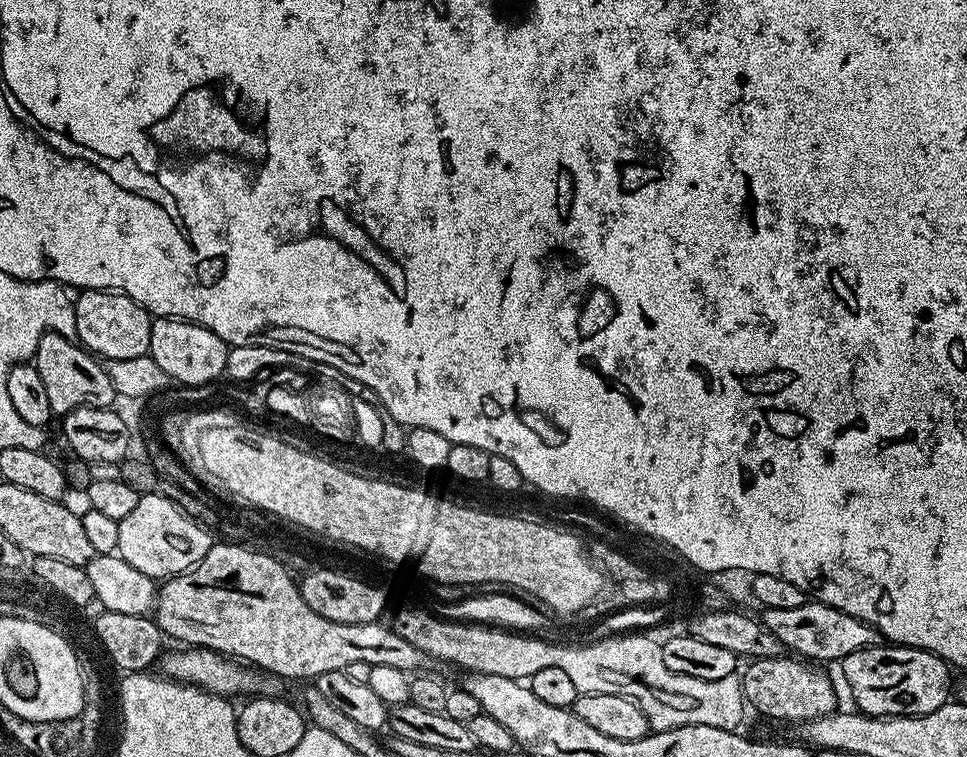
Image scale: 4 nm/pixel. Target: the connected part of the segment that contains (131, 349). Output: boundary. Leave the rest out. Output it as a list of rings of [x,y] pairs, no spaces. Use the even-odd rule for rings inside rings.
[[[84,290],[75,297],[75,339],[105,361],[129,360],[148,355],[153,317],[137,300],[115,290]]]

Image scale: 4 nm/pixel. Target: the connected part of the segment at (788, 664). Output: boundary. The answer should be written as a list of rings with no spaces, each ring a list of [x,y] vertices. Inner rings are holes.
[[[788,654],[762,656],[753,659],[749,664],[752,665],[742,672],[744,698],[762,715],[769,716],[772,720],[807,722],[837,711],[836,688],[826,673],[816,669],[819,667]]]

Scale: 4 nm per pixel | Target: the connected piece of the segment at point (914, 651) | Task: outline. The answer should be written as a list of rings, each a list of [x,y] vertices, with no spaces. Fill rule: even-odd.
[[[873,646],[863,648],[854,654],[846,654],[839,661],[838,668],[844,671],[844,680],[852,691],[852,700],[857,709],[866,716],[925,716],[938,710],[950,700],[950,684],[948,688],[949,665],[935,656],[933,652],[923,652],[921,648],[905,648],[903,646]]]

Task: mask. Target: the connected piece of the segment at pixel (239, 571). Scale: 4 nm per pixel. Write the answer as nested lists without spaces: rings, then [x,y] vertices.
[[[231,542],[213,543],[212,549],[195,568],[181,576],[173,576],[159,585],[156,593],[154,619],[165,637],[188,646],[209,648],[222,652],[257,669],[273,672],[288,680],[311,681],[318,674],[342,672],[350,662],[368,662],[378,666],[395,666],[409,674],[420,674],[430,664],[429,656],[406,642],[392,626],[384,622],[374,624],[343,624],[330,622],[322,614],[314,614],[302,598],[300,585],[285,565],[252,548],[243,548]]]

